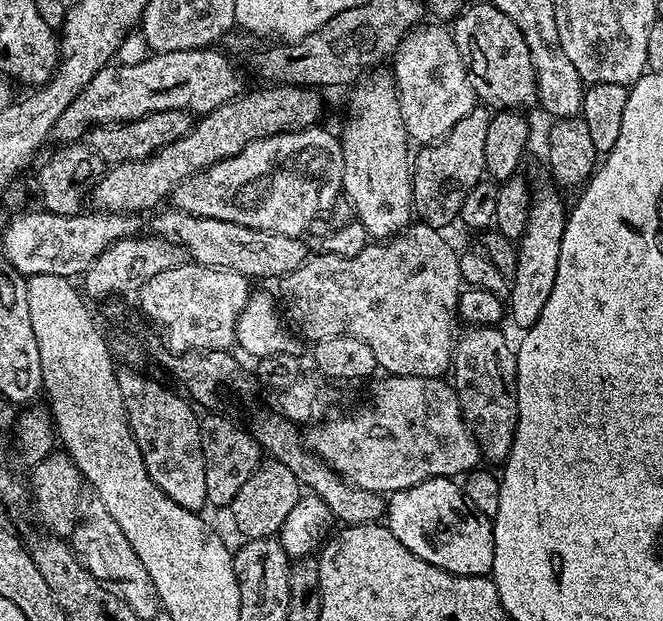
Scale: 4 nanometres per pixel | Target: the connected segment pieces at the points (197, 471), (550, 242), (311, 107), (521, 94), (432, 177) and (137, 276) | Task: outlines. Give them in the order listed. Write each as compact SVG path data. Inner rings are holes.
M132 366L117 367L116 377L118 390L122 390L124 413L128 415L128 425L138 442L146 470L152 481L170 499L178 502L178 506L200 510L208 499L204 451L200 441L201 417L196 416L196 408L179 391L171 392L134 369Z
M555 187L548 188L544 193L540 196L540 208L533 207L531 209L530 215L528 217L528 231L524 233L522 237L522 245L524 244L524 248L520 248L516 252L516 273L511 273L510 276L510 291L506 297L506 308L510 313L510 320L512 316L512 320L514 323L520 327L520 330L527 330L531 328L534 322L538 322L538 314L542 314L542 306L546 306L547 300L550 298L550 290L554 290L554 278L558 278L558 254L562 254L562 234L564 233L564 222L566 219L566 204L564 208L564 204L560 201L560 196L555 192L557 189Z
M260 86L257 92L245 91L236 99L218 106L213 112L203 113L188 129L188 133L182 138L168 144L165 148L144 160L131 160L125 164L114 164L107 169L108 173L101 175L95 181L97 209L106 212L122 212L125 214L144 214L147 208L155 204L167 201L172 195L173 188L177 188L183 180L189 176L195 176L197 172L203 172L218 162L228 160L238 155L246 146L250 146L252 140L261 140L277 136L283 132L301 132L307 128L317 127L320 120L320 96L319 91L308 86Z
M486 2L471 4L455 17L456 28L453 27L451 33L458 46L458 54L462 54L468 85L476 92L477 101L492 110L524 110L527 104L535 105L538 100L536 71L526 38L522 38L522 30L506 18L502 10Z
M474 107L470 114L466 114L466 118L462 118L462 122L458 122L458 126L454 126L454 130L450 130L448 136L434 144L423 145L417 156L415 153L412 160L412 207L423 223L439 230L446 229L451 220L455 221L459 217L462 202L466 202L466 194L470 194L470 190L474 190L474 186L485 179L486 134L490 130L491 121L492 116L487 107Z
M144 234L139 238L119 240L108 247L82 274L82 292L89 301L104 300L107 296L120 296L123 292L139 293L145 280L167 268L173 268L189 259L181 244L161 236Z

